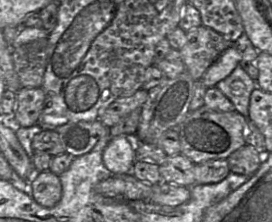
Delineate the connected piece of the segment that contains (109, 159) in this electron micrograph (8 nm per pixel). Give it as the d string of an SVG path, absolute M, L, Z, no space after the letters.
M119 135L110 139L103 151L103 164L113 174L130 173L135 163L135 136Z

